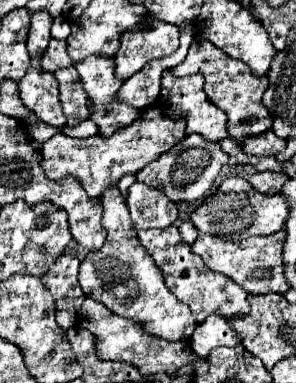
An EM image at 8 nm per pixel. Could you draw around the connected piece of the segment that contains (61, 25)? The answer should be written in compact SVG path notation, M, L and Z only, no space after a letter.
M63 17L53 19L53 25L51 25L51 37L67 39L67 35L69 35L69 23L67 23Z

